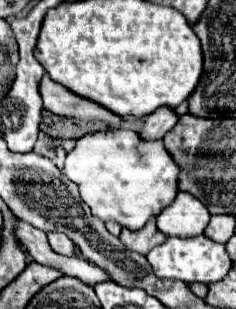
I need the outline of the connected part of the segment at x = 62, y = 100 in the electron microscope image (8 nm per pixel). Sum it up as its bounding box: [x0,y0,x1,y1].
[38,75,122,125]

